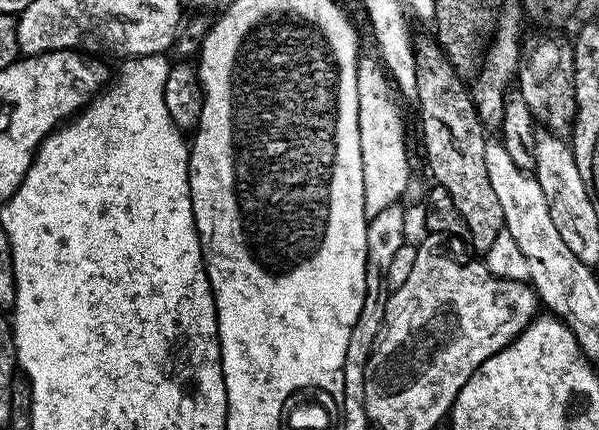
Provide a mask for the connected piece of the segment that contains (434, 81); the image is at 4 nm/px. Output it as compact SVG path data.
M428 37L415 44L416 59L417 59L417 95L416 103L420 105L420 135L424 138L424 155L428 158L428 167L432 170L432 175L435 182L442 189L446 189L450 193L450 197L454 197L454 205L458 205L458 213L462 213L462 221L466 221L466 229L468 234L466 236L467 242L472 242L472 247L477 253L483 253L490 249L490 245L494 245L494 240L498 238L498 233L505 230L504 214L502 213L502 204L498 202L498 196L494 193L494 185L490 185L490 173L486 173L486 149L484 148L486 142L486 128L484 122L480 120L479 115L476 113L476 103L471 98L471 92L467 87L467 84L463 81L463 78L457 73L455 69L450 65L449 59L445 56L445 53L440 48L440 44L433 38Z

